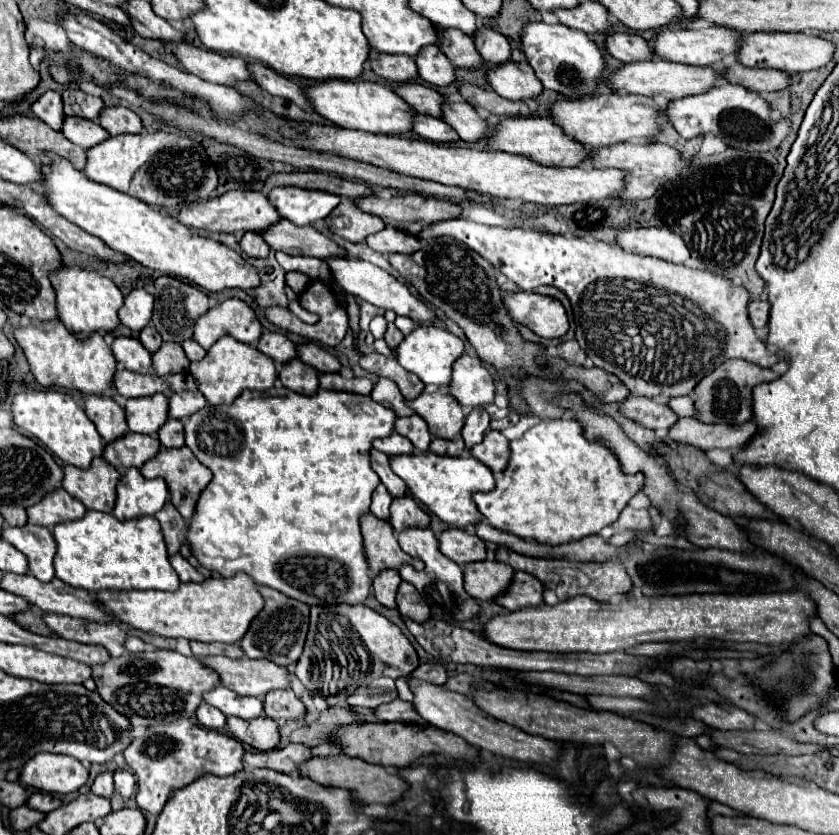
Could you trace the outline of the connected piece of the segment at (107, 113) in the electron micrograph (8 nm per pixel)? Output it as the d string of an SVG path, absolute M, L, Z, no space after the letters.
M111 106L111 108L103 108L103 112L99 114L99 124L111 134L139 134L141 132L141 120L139 116L123 106Z

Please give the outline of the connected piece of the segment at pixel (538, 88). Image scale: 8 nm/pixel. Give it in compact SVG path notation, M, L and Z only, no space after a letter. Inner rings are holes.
M527 62L501 64L487 74L487 80L499 96L513 102L537 98L543 92L541 80L535 76L533 68Z

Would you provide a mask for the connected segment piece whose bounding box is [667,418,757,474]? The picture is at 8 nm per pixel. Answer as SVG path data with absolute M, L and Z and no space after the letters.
M679 418L677 424L673 424L667 432L667 438L675 440L675 444L691 444L695 448L701 448L709 460L736 474L732 454L735 448L741 448L755 432L755 422L727 426L703 424L697 418Z

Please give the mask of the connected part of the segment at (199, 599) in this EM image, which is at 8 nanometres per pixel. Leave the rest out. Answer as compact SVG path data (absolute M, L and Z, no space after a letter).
M239 572L233 578L209 578L201 584L181 584L175 592L161 590L129 590L129 592L99 592L97 600L101 600L111 616L119 616L119 622L133 626L143 632L153 632L167 638L187 638L199 642L223 642L237 644L241 636L251 626L251 620L257 616L259 608L263 608L263 596L257 590L257 584L251 576Z

